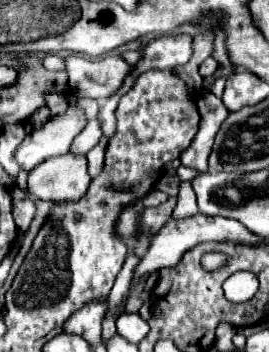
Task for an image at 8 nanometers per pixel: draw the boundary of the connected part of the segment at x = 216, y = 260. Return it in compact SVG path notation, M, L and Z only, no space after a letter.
M205 252L203 254L203 268L205 270L217 270L221 266L225 266L229 260L229 256L225 256L223 252Z

